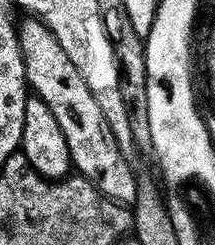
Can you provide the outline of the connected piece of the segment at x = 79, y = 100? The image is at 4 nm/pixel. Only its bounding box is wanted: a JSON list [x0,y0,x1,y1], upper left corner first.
[19,18,139,194]

